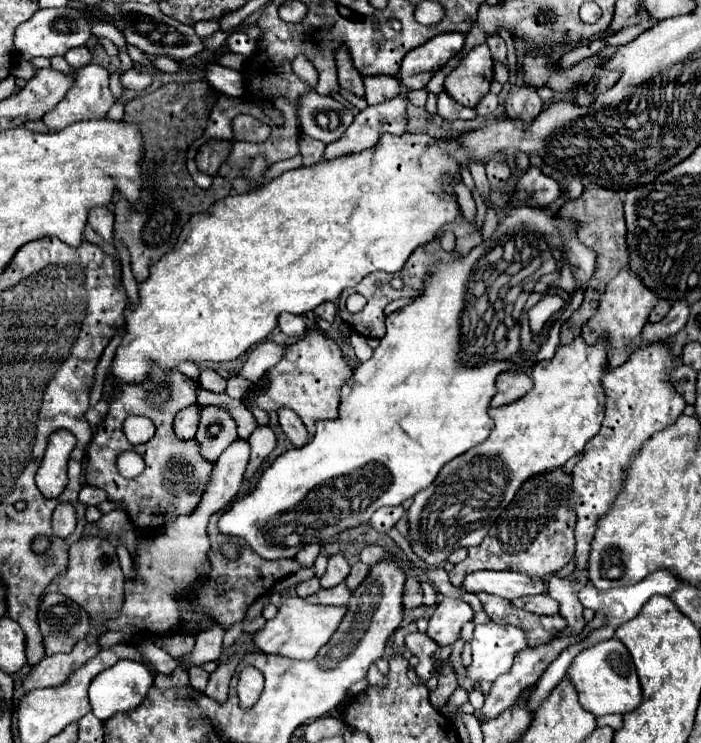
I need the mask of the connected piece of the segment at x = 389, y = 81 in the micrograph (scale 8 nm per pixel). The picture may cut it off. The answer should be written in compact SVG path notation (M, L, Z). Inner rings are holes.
M386 75L364 77L364 87L368 105L378 105L400 93L400 81L396 77L386 77Z

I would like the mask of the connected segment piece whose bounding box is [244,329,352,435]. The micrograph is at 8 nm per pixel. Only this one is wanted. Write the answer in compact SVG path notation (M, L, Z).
M314 329L294 345L286 345L284 357L266 371L264 387L252 387L252 391L248 391L248 395L244 397L244 403L260 407L266 413L288 407L302 419L308 433L314 435L314 423L318 419L336 417L340 403L340 385L350 375L352 367L346 363L342 347L320 329Z

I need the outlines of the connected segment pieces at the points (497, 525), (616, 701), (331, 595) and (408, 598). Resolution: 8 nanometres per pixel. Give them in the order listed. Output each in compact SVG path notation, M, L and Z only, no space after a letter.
M554 469L536 477L530 477L502 515L490 527L490 533L476 547L468 547L468 557L454 565L450 571L450 583L460 585L470 571L494 569L516 571L528 577L546 577L562 569L574 557L574 523L576 515L570 507L572 475L562 469Z
M608 639L602 641L590 649L584 649L570 665L568 677L572 679L580 705L594 713L596 717L608 715L608 713L630 713L636 709L642 701L642 689L640 689L640 679L636 673L636 667L632 663L632 657L628 649L618 641L618 639Z
M344 583L332 587L332 589L320 589L318 593L306 597L304 601L308 603L322 603L322 605L346 605L350 599L350 591L346 589Z
M408 577L406 579L406 585L404 585L404 607L418 607L422 605L422 599L424 599L424 593L422 593L422 587L420 587L420 581L416 577Z

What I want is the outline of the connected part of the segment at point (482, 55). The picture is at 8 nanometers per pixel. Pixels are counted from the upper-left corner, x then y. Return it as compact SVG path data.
M486 45L470 51L458 67L446 75L446 93L464 107L474 107L490 89L492 83L492 57Z

